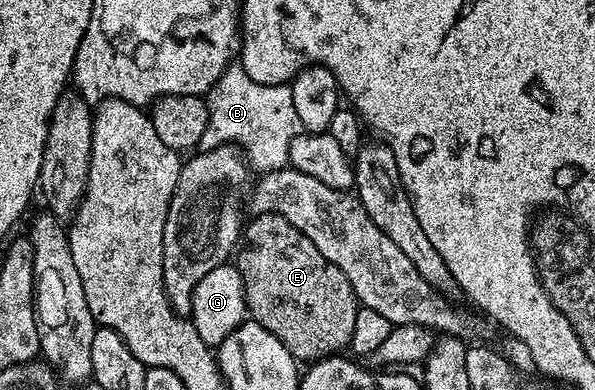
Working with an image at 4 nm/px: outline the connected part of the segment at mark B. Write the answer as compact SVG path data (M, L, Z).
M233 63L208 90L206 104L208 107L208 122L199 144L201 150L213 149L219 145L237 146L250 162L251 168L253 170L260 169L256 171L261 174L269 173L275 169L283 169L289 164L290 143L294 143L294 139L302 131L298 114L294 112L291 84L267 85L266 83L254 83L254 79L250 79L250 75L246 75L242 66Z

